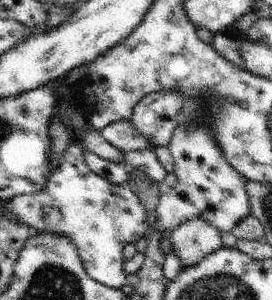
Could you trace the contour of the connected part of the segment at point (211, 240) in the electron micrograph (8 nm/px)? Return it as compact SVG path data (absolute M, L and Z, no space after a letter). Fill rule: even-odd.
M192 217L172 231L171 243L183 266L190 266L223 246L222 231L202 217Z

